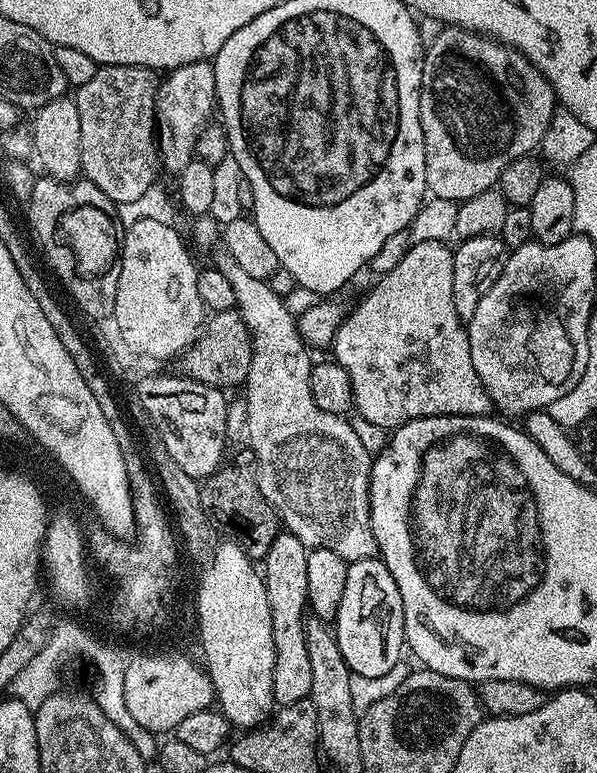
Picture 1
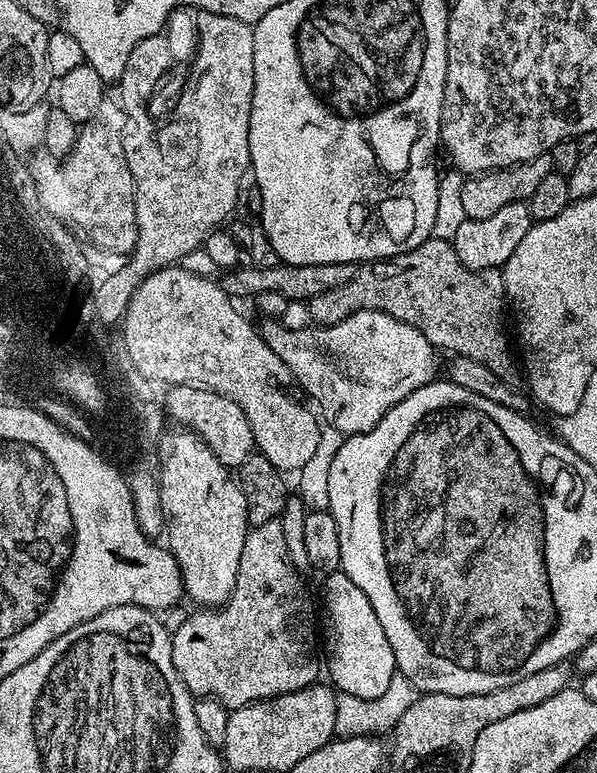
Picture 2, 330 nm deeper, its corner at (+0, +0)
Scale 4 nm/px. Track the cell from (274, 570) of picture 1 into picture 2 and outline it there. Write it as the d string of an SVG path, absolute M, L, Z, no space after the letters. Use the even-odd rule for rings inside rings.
M279 519L270 522L262 522L249 527L248 537L242 546L242 558L238 562L238 578L236 586L232 591L227 604L221 604L215 610L196 610L193 616L188 616L180 625L176 632L171 633L172 638L172 666L178 670L182 682L188 687L193 697L212 696L218 702L222 702L224 707L231 710L234 708L245 708L248 704L253 704L255 700L268 700L271 696L281 696L290 694L294 690L302 690L306 686L317 683L319 672L322 672L322 656L316 653L316 640L318 644L318 608L312 605L312 596L308 593L308 588L304 585L305 577L294 566L290 558L290 550L286 550L286 538L282 534L282 526Z

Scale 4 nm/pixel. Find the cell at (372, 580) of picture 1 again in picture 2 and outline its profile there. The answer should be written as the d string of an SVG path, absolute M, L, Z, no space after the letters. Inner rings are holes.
M337 570L323 580L322 640L326 642L324 658L326 672L331 678L329 681L337 691L353 694L354 697L367 700L378 698L396 675L393 647L387 641L386 632L366 594L362 594L362 590L350 581L348 575Z

